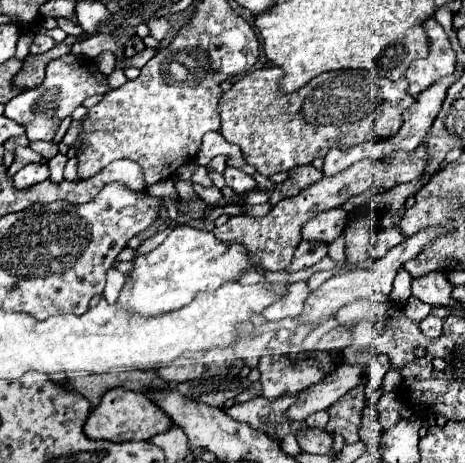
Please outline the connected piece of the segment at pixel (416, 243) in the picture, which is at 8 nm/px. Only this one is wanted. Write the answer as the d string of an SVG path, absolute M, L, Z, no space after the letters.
M426 228L426 230L422 230L422 232L418 232L418 234L410 236L410 238L406 238L402 244L394 246L384 258L374 260L374 266L372 266L372 268L366 268L366 270L360 270L360 268L358 268L358 270L348 270L348 272L344 272L344 274L338 274L338 276L326 280L318 290L314 290L314 292L308 296L306 304L312 304L312 306L306 308L306 304L304 304L304 314L302 314L302 320L304 320L304 322L302 322L302 324L306 324L306 326L318 326L318 324L326 322L328 318L332 318L342 306L346 306L346 304L350 304L350 302L354 302L354 300L358 300L358 298L368 298L372 292L390 294L390 292L392 292L392 282L394 282L394 276L396 276L398 268L400 268L404 262L412 260L412 258L422 250L422 246L430 244L430 242L432 242L436 236L440 236L442 232L444 232L444 228Z

